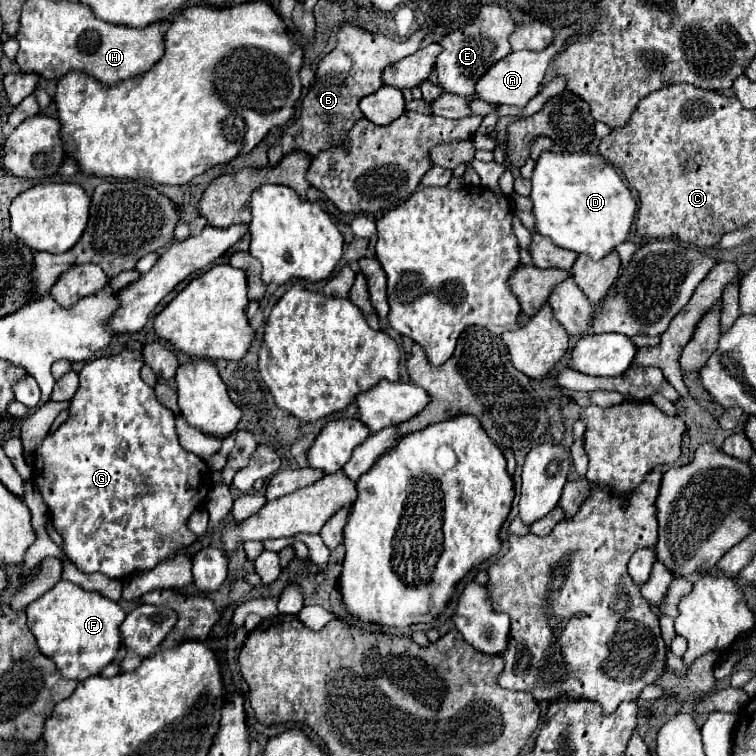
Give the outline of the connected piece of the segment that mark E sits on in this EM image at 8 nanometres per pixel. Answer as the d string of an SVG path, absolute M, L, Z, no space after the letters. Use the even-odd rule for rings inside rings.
M488 4L480 10L480 16L472 24L444 36L440 42L444 50L438 54L438 60L436 60L440 88L448 94L474 98L476 82L488 72L492 64L496 64L498 60L510 54L508 36L512 34L512 30L514 30L514 20L510 18L508 10L498 4Z

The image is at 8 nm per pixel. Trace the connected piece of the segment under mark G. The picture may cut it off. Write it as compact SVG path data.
M128 348L110 358L86 362L78 374L80 388L72 398L70 416L36 450L32 474L50 508L56 532L64 540L68 558L80 572L100 572L116 580L150 570L182 548L180 544L188 546L196 540L186 528L186 520L206 502L212 480L206 462L178 444L174 412L162 406L154 390L140 378L142 364L142 352Z

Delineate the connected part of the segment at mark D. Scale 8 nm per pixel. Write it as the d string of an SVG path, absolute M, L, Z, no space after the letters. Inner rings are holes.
M542 152L536 160L534 172L532 172L532 204L534 204L534 218L536 218L536 232L550 238L556 246L588 254L592 260L604 258L610 250L616 248L616 244L622 244L628 238L634 212L636 212L636 200L632 198L630 188L624 184L622 176L616 172L616 168L604 160L602 156L592 154L558 154L558 152Z

